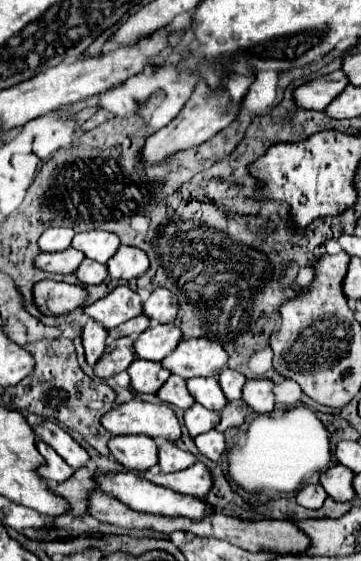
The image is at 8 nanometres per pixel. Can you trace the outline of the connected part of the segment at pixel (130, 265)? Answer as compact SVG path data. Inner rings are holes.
M120 245L118 251L106 263L112 279L132 279L148 271L148 257L142 249Z

